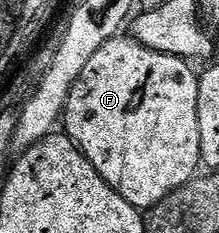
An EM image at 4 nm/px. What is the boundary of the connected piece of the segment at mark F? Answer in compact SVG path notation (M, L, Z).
M120 35L99 48L95 52L91 61L84 67L83 73L79 75L78 81L73 85L70 91L69 99L65 104L63 114L63 129L67 136L77 144L78 149L84 153L86 159L97 169L97 174L113 188L119 195L123 195L123 199L127 199L127 203L131 203L136 209L142 211L152 211L155 206L162 201L164 197L170 195L177 189L183 188L187 182L194 180L198 176L199 166L201 165L201 136L199 135L199 80L198 70L193 70L188 60L183 57L177 57L169 63L167 69L153 69L153 61L159 61L159 52L149 50L146 45L132 36Z

